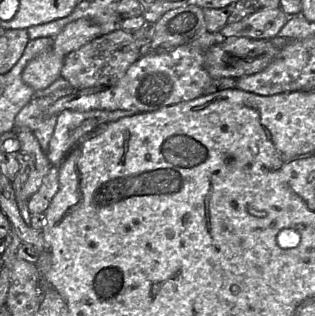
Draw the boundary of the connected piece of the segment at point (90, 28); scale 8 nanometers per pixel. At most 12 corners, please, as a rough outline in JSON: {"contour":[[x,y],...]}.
{"contour":[[81,18],[53,38],[51,49],[66,57],[99,36],[99,25]]}

